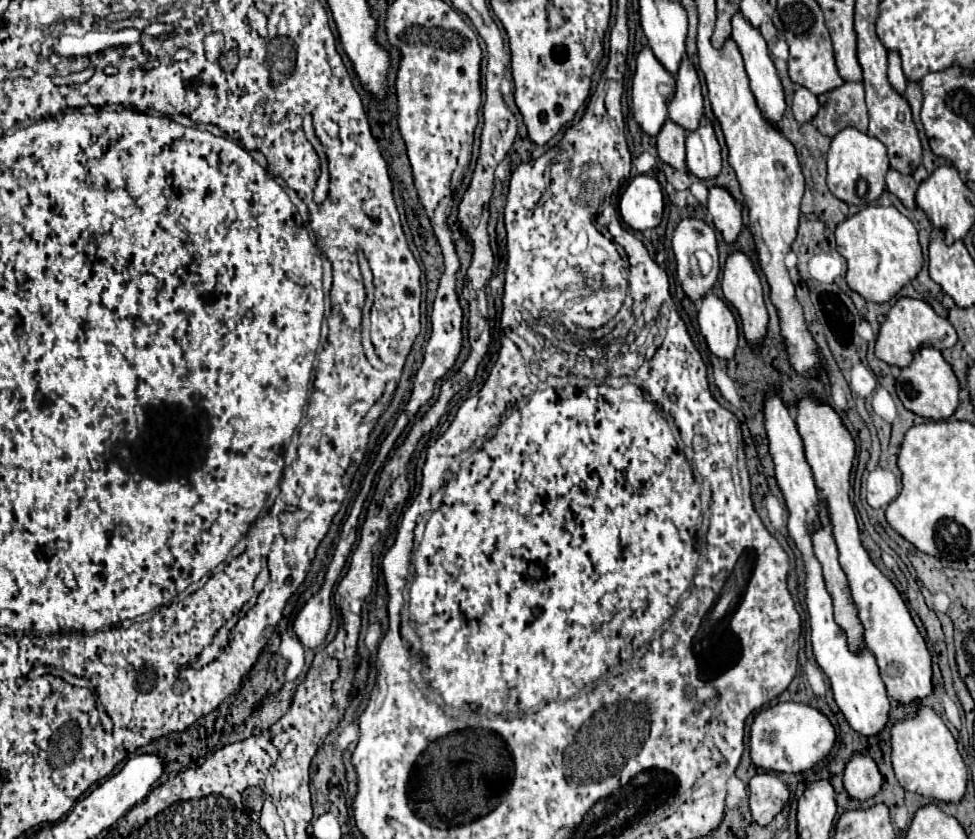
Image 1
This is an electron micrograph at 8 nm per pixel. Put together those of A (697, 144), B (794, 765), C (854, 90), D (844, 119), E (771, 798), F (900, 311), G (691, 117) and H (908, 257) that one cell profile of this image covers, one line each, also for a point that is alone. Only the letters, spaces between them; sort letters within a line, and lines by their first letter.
A
B
C D
E
F
G
H

